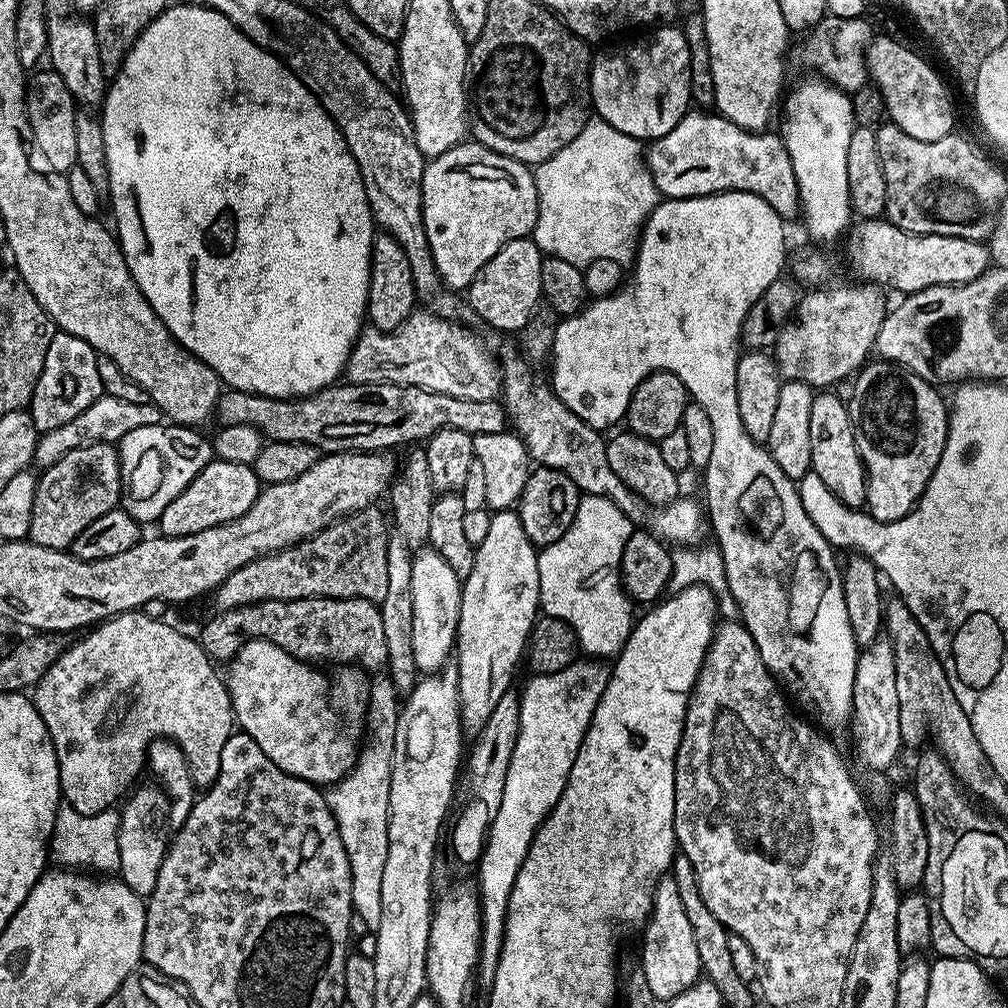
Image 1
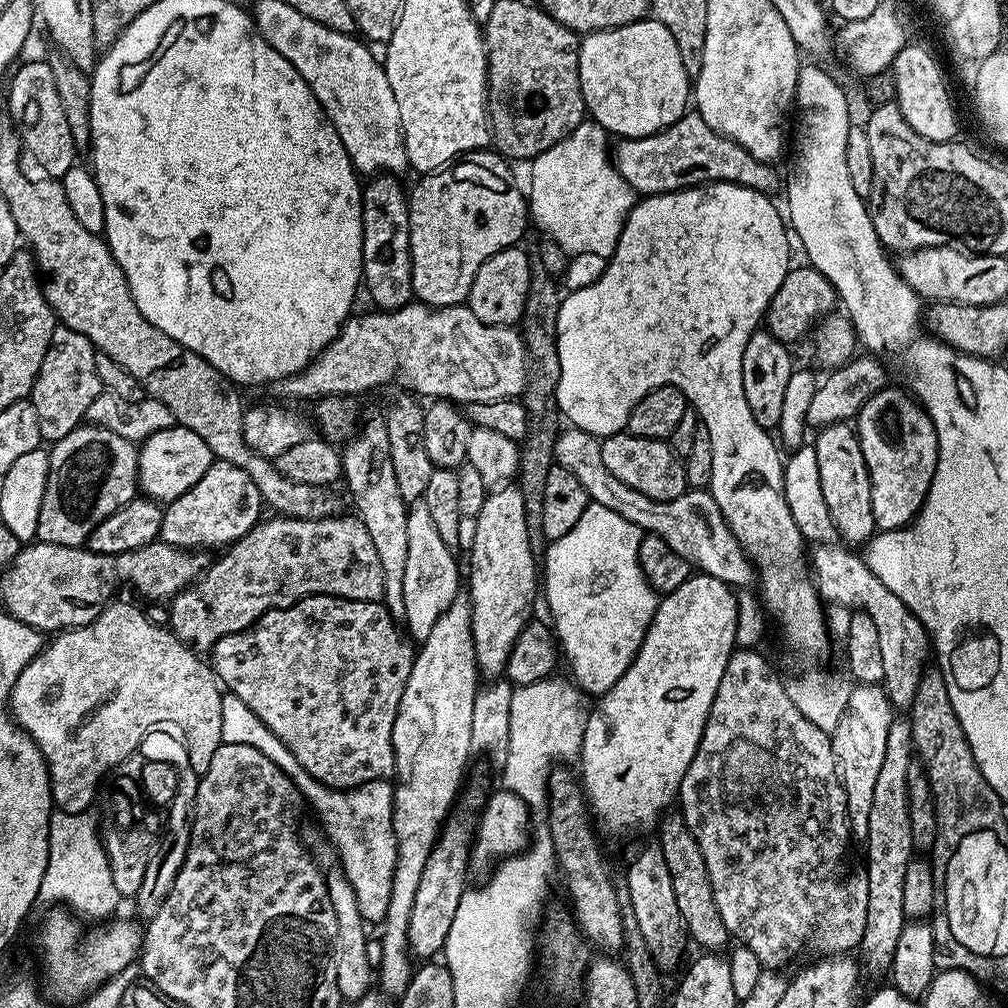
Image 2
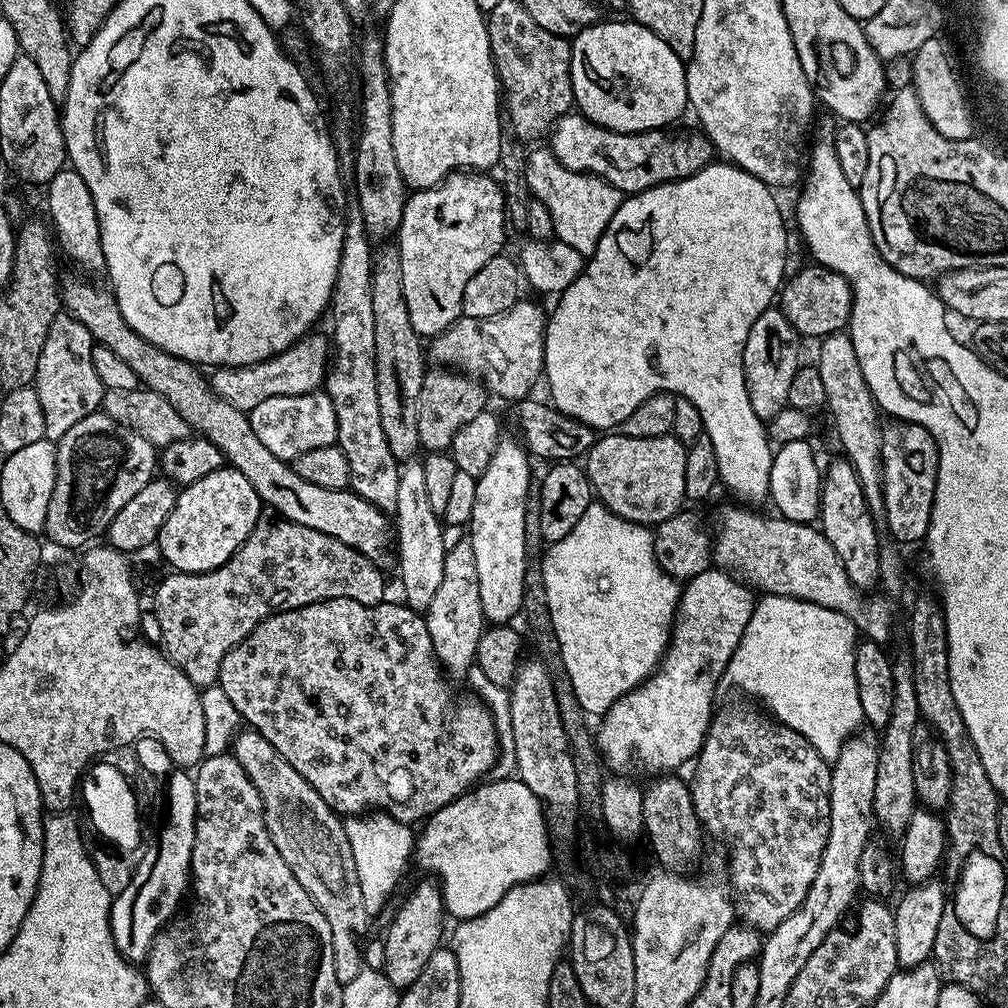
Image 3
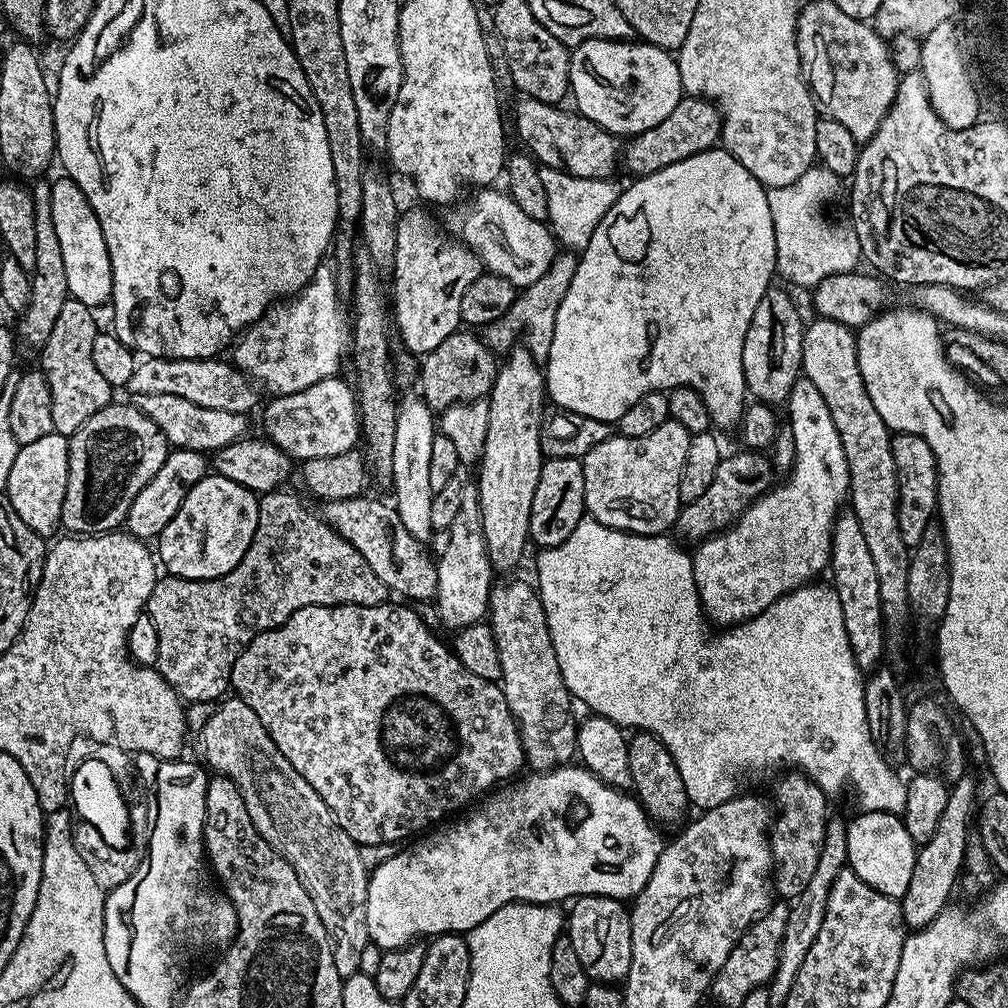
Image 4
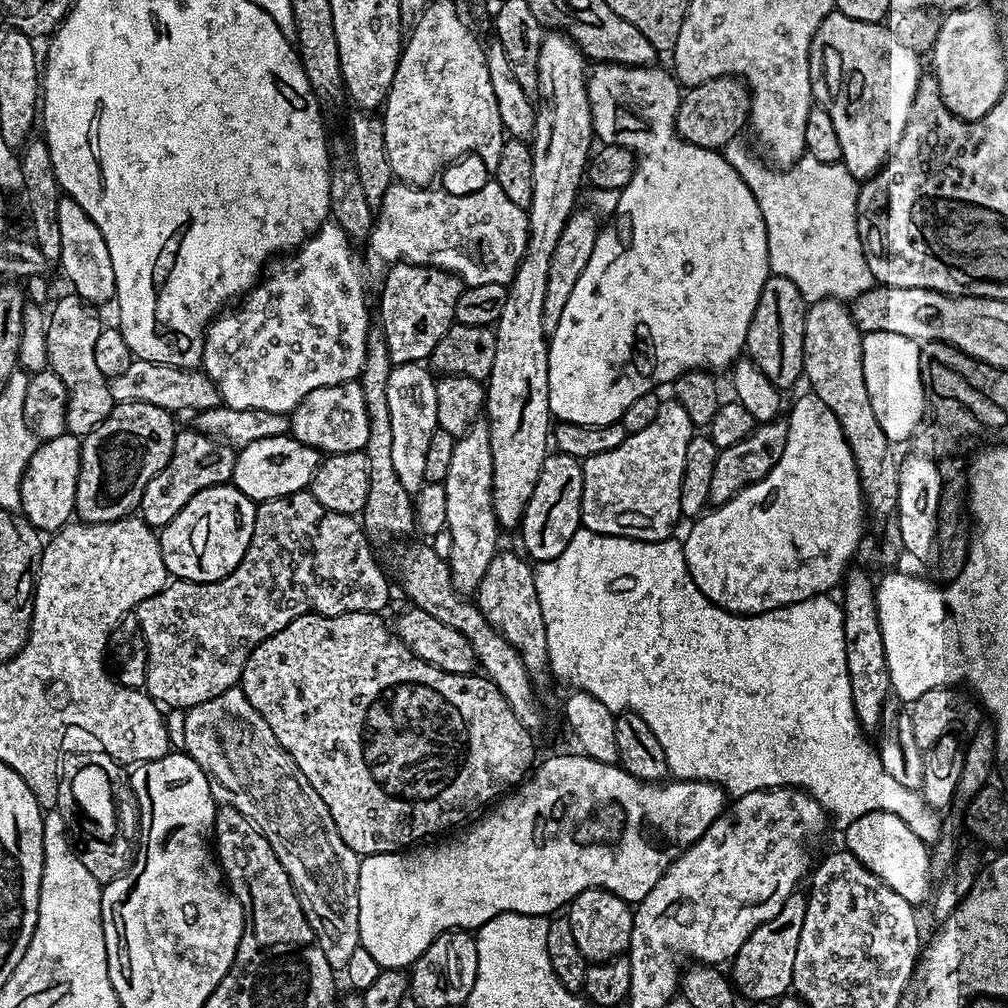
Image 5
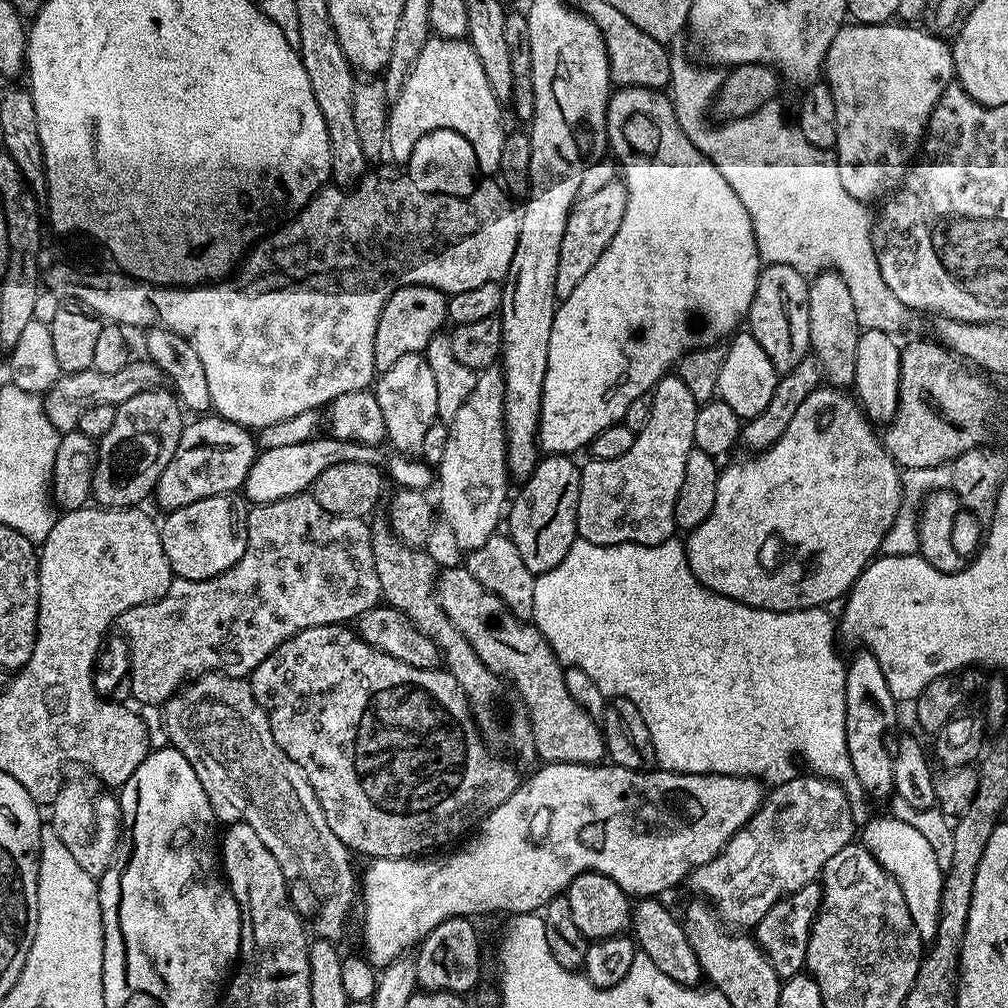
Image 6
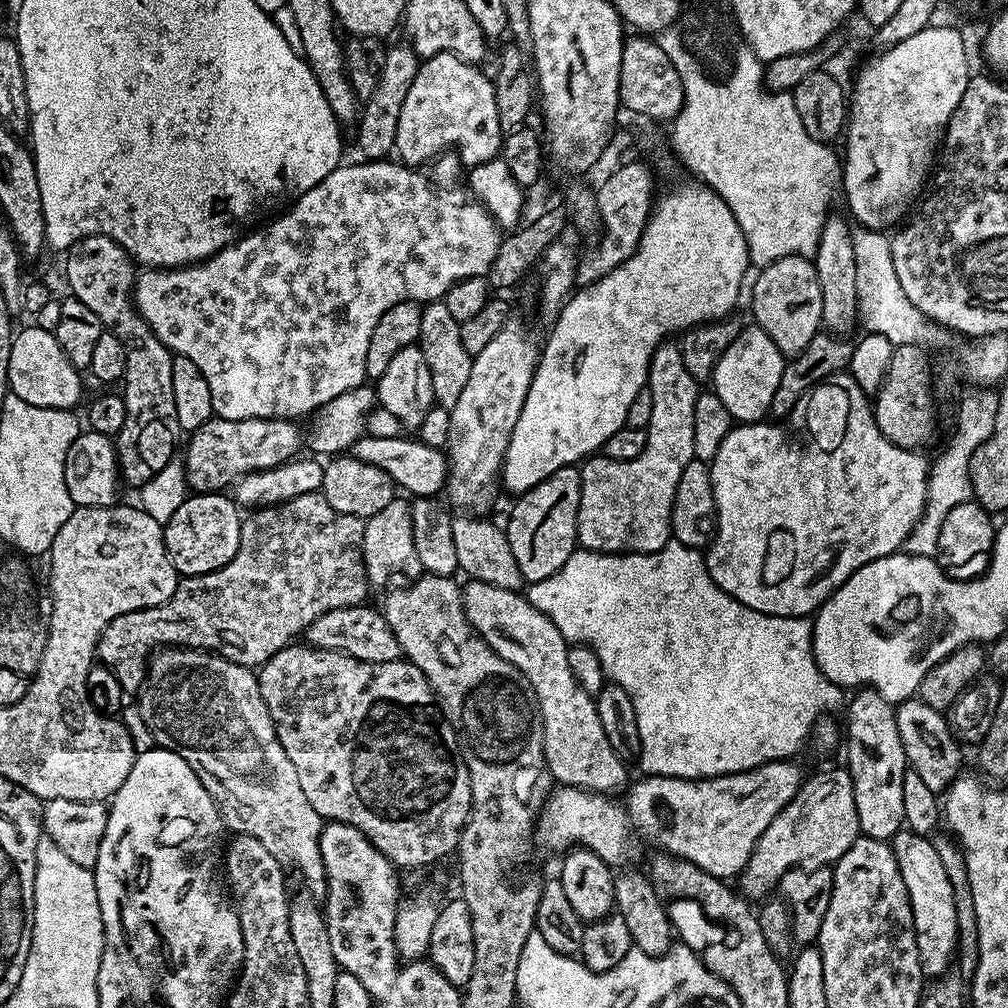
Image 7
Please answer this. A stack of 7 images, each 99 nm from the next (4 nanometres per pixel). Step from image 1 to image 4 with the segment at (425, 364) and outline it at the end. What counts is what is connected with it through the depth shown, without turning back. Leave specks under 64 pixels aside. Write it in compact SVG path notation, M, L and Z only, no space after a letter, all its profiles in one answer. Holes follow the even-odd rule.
M557 251L550 270L546 270L546 274L542 278L538 278L538 282L534 282L517 295L507 314L501 320L483 325L482 339L493 353L507 353L517 343L516 335L523 328L528 328L526 347L530 349L532 357L536 361L547 361L550 354L550 342L554 342L554 322L558 322L558 306L562 306L562 298L566 298L566 290L570 290L570 278L574 278L577 259L575 251ZM149 356L137 363L134 378L130 378L127 391L133 397L138 394L175 394L198 406L210 406L210 410L230 410L245 414L251 413L250 410L256 403L261 403L257 385L224 358L167 360L164 356Z

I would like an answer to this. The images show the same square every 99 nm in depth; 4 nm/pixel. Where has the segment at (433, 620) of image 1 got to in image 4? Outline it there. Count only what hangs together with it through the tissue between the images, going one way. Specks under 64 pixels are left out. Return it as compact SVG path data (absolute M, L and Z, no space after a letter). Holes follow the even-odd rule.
M412 394L405 400L403 397L397 403L396 409L398 410L398 418L394 430L394 478L392 479L390 496L393 496L391 499L394 501L398 518L402 518L402 526L406 526L406 530L410 530L410 534L416 540L428 542L431 541L434 531L430 522L430 502L433 494L430 490L430 453L434 446L434 438L438 434L438 424L434 419L432 409L426 406L426 402L419 394Z

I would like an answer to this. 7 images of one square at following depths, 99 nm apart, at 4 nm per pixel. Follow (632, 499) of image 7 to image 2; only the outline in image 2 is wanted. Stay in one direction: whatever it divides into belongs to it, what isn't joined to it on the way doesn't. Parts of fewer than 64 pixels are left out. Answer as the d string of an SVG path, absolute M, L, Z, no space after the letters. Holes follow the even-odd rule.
M625 430L603 437L600 449L602 450L602 462L606 462L606 470L610 470L614 478L626 482L626 486L646 494L646 498L673 500L688 488L681 457L673 452L671 443L638 438Z

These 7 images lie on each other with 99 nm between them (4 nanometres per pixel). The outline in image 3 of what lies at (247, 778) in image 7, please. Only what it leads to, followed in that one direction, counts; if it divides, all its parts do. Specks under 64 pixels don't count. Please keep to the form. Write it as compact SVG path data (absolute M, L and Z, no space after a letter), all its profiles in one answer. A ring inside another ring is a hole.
M244 730L232 740L231 755L246 770L246 774L258 790L264 806L264 825L278 846L278 854L286 858L286 866L294 870L294 878L310 894L312 901L322 910L326 922L330 922L330 934L334 942L334 974L341 986L354 982L364 969L364 946L369 935L370 917L362 899L362 887L354 866L350 841L344 829L344 820L326 801L258 734Z

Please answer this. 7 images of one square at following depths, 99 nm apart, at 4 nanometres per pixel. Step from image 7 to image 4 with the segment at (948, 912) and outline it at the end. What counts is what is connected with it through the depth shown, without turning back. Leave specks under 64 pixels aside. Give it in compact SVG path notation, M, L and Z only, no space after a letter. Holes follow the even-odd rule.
M865 811L859 815L847 821L847 867L858 874L862 882L874 886L874 890L893 898L904 896L906 886L910 886L910 874L914 874L918 845L910 838L910 834L906 834L904 821L899 815Z

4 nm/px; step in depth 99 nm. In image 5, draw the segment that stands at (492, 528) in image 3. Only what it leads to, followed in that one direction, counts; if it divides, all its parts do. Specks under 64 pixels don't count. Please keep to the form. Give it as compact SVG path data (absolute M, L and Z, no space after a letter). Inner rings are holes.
M549 31L540 44L540 53L536 69L540 86L538 89L538 107L536 128L533 130L530 143L534 158L534 198L527 208L528 245L516 277L507 285L508 297L502 318L494 325L496 349L494 350L494 370L490 370L486 381L486 423L490 434L490 454L494 454L494 478L492 479L492 501L497 525L501 529L519 529L524 516L526 502L534 494L542 462L550 455L550 429L554 417L548 405L548 342L549 333L544 326L544 303L546 302L546 282L550 278L550 262L558 238L562 238L564 224L577 211L576 191L580 183L586 180L586 169L594 152L594 133L592 130L592 111L588 97L588 72L586 57L580 47L565 36L563 32Z

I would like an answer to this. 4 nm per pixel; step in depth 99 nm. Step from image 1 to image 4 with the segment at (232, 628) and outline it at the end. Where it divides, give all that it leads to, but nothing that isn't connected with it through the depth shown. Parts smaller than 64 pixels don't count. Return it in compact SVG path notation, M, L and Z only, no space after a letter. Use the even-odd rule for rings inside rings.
M385 602L374 606L362 606L361 604L306 606L295 612L280 627L259 632L244 647L242 654L236 656L232 667L231 691L239 699L244 700L246 706L250 706L250 710L254 710L254 714L258 714L262 726L266 726L274 746L278 746L278 750L288 759L290 766L294 766L294 770L298 770L298 774L302 774L302 778L306 778L306 782L310 782L310 786L314 786L314 790L322 798L322 802L326 802L326 806L334 814L338 826L342 826L346 830L346 834L350 834L350 838L358 846L399 845L401 842L423 833L429 826L459 813L465 806L471 805L477 798L483 797L489 790L495 789L499 785L496 784L499 780L509 779L508 781L511 781L517 775L515 772L520 767L523 769L526 764L524 747L520 741L520 731L516 728L516 719L512 716L510 706L506 706L503 687L497 681L478 678L478 674L470 674L470 670L466 670L466 666L462 666L462 662L456 657L456 653L452 651L451 647L445 641L443 644L428 629L427 622L412 609L415 607L404 602L392 603Z

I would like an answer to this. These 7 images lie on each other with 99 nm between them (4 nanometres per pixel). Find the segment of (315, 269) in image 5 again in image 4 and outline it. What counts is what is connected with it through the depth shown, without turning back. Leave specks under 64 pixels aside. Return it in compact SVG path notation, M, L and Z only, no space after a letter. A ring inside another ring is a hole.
M322 266L312 275L312 280L301 292L297 292L287 302L273 303L272 307L256 321L239 333L238 339L231 345L230 360L249 380L255 382L265 393L294 394L306 390L306 386L314 386L314 382L322 382L326 378L337 375L341 370L340 363L345 363L350 352L350 316L340 305L342 293L336 287L333 269Z

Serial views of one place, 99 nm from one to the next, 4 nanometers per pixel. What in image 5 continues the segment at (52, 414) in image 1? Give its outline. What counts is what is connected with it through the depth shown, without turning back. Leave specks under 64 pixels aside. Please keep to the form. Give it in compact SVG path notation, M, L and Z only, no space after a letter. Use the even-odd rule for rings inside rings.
M67 293L50 310L46 334L48 368L62 382L68 391L66 426L72 436L83 437L98 426L110 414L114 401L108 389L110 381L98 370L94 359L94 346L104 327L98 316L99 309L75 293Z

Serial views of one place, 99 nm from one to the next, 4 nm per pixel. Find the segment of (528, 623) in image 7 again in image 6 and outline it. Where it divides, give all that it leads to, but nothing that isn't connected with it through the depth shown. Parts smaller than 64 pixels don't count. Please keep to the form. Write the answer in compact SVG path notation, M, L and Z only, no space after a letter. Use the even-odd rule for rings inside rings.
M464 566L443 569L437 575L434 595L446 618L450 618L450 622L464 635L466 642L474 646L474 654L478 654L478 658L482 658L487 668L508 681L524 699L532 723L532 737L536 743L534 752L537 757L541 756L541 761L550 764L598 764L605 759L606 749L601 725L590 714L586 714L582 706L574 702L574 698L570 698L570 690L566 690L564 677L565 665L561 664L560 659L554 654L547 638L536 629L535 623L516 617Z

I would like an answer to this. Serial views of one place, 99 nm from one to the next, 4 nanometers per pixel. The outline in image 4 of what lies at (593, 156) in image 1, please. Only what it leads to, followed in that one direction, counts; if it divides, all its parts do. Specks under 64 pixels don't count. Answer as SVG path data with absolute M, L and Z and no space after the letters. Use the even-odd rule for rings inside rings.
M541 167L542 186L546 186L548 199L547 223L556 237L557 245L564 250L583 250L590 242L594 230L598 230L598 222L606 218L606 210L618 202L622 188L615 184L615 179L595 180L594 178L578 178L569 176L560 168Z

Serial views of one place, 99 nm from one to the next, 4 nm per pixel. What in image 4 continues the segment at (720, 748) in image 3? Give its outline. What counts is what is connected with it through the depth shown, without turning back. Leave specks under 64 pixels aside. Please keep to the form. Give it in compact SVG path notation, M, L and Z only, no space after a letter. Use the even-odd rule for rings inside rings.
M792 770L784 775L788 776L782 777L776 784L774 808L778 815L770 829L774 892L780 898L795 898L806 890L806 886L810 886L810 877L818 866L818 854L822 854L822 842L830 816L830 800L803 772Z

